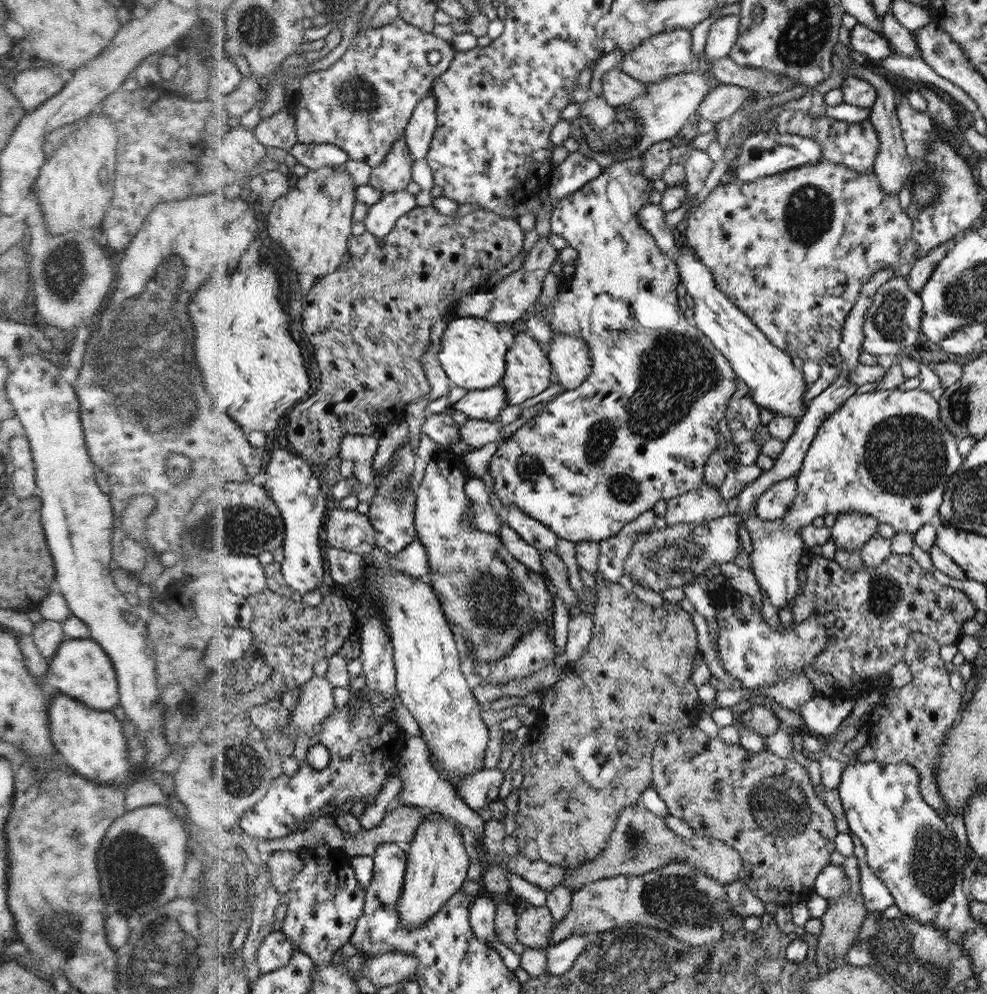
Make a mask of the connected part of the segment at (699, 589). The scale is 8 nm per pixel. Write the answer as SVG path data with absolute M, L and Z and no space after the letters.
M699 583L684 584L683 590L685 597L688 598L690 604L692 604L695 610L704 616L704 620L706 620L706 624L708 624L712 652L714 652L714 656L717 656L717 659L719 659L720 651L718 651L718 647L716 647L716 638L718 638L718 635L716 635L718 634L718 623L716 623L716 616L718 616L718 611L716 611L716 607L712 604L712 597L710 593Z

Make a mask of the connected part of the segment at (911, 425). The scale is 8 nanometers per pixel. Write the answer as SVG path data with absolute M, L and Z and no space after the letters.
M898 388L889 391L853 394L835 414L829 415L818 428L812 444L804 457L802 468L797 474L797 498L784 517L776 520L762 520L748 516L744 520L745 529L752 539L751 568L756 580L768 594L770 604L777 612L793 604L798 592L798 563L807 553L802 542L802 526L812 524L816 518L827 514L858 512L874 516L880 524L890 524L895 532L908 532L915 535L924 524L935 523L938 508L945 496L950 476L953 476L964 463L958 452L954 432L943 423L937 393L926 389L902 391Z

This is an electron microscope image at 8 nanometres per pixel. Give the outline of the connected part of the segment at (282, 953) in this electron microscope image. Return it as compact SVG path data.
M282 928L270 933L260 949L259 962L264 973L288 966L296 954L297 946Z

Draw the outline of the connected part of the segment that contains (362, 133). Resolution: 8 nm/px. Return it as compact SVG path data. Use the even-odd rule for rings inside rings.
M402 16L398 17L396 22L392 24L387 24L380 28L370 28L368 31L364 31L364 33L357 33L343 58L338 60L327 70L314 72L303 78L301 80L301 92L298 93L295 98L288 101L288 105L292 108L296 116L300 143L336 144L350 153L350 159L366 162L370 164L373 169L380 167L382 163L386 162L386 157L390 154L394 144L396 144L402 136L405 136L405 132L409 127L410 121L413 119L415 110L418 108L418 105L430 95L434 88L434 82L436 82L440 76L450 71L453 60L457 58L457 53L458 50L454 46L451 46L450 41L443 40L431 32L424 31L424 29L420 30L418 25L410 24L409 21ZM434 50L438 50L442 56L441 61L436 66L430 64L430 54L432 54Z

